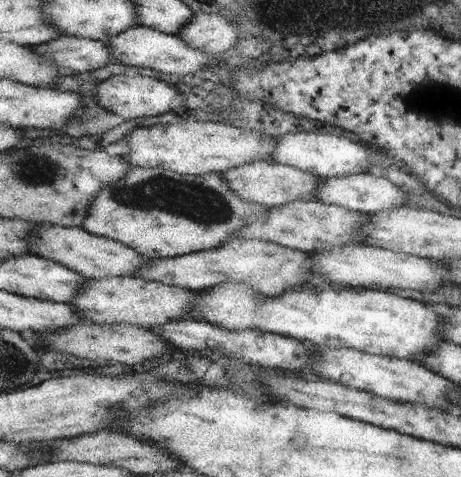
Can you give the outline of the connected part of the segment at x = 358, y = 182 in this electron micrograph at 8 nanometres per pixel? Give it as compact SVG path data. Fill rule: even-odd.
M358 172L325 179L320 178L318 189L315 190L313 198L327 205L344 207L365 215L390 210L394 207L398 208L404 204L416 204L412 200L404 200L404 192L400 192L386 176L377 175L374 172Z

